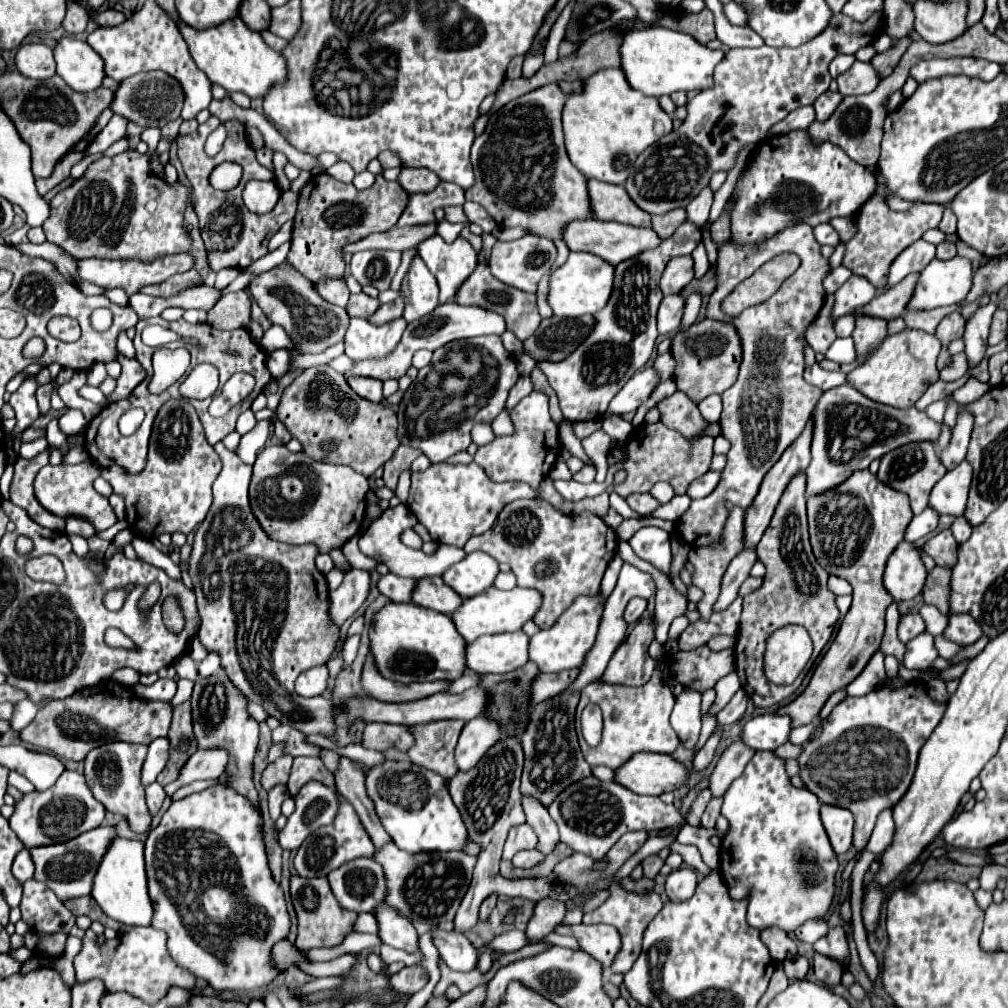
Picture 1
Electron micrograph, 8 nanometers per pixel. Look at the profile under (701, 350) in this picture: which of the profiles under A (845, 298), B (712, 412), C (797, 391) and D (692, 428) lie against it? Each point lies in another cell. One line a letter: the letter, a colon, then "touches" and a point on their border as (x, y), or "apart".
A: apart
B: touches (709, 395)
C: touches (740, 347)
D: touches (687, 395)

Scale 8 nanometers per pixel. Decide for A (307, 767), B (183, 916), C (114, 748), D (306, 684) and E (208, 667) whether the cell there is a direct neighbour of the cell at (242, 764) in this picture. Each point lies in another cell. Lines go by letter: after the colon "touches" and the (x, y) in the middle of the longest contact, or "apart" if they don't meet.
A: apart
B: touches (242, 795)
C: apart
D: apart
E: touches (210, 675)

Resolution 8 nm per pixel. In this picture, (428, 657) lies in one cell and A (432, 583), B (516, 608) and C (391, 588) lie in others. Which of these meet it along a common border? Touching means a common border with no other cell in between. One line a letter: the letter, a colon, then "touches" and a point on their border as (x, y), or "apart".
A: touches (430, 609)
B: touches (457, 629)
C: touches (401, 602)

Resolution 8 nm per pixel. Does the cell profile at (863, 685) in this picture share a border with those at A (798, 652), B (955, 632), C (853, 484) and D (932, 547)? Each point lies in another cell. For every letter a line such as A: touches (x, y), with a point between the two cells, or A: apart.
A: apart
B: apart
C: touches (862, 669)
D: apart

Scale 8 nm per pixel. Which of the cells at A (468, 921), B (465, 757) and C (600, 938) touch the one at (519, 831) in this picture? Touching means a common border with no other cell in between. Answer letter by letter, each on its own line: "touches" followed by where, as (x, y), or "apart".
A: touches (507, 836)
B: apart
C: apart

